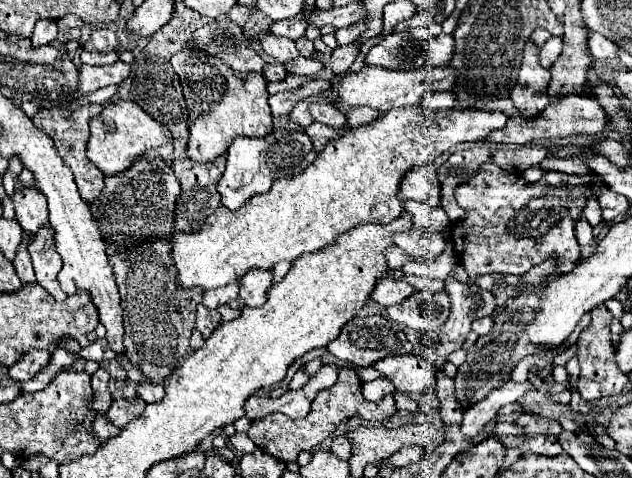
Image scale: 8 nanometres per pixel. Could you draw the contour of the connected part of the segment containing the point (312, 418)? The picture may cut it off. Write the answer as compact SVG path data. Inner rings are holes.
M343 367L339 371L339 379L333 387L323 389L317 393L317 397L313 399L313 407L311 413L303 419L289 419L283 413L271 413L265 419L257 419L251 423L247 435L253 439L253 443L265 451L267 455L279 459L279 461L297 461L297 455L301 451L313 451L321 441L325 441L327 437L333 435L333 431L337 429L337 425L349 417L359 417L359 419L367 419L367 421L387 421L397 413L393 395L387 395L385 399L381 399L379 403L371 403L363 397L361 393L361 381L355 373L355 369L351 367Z

